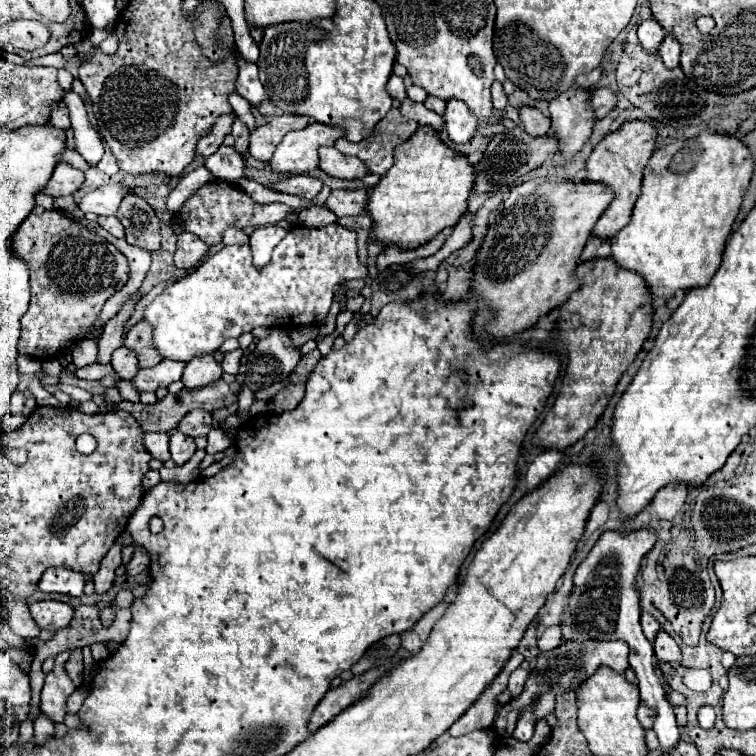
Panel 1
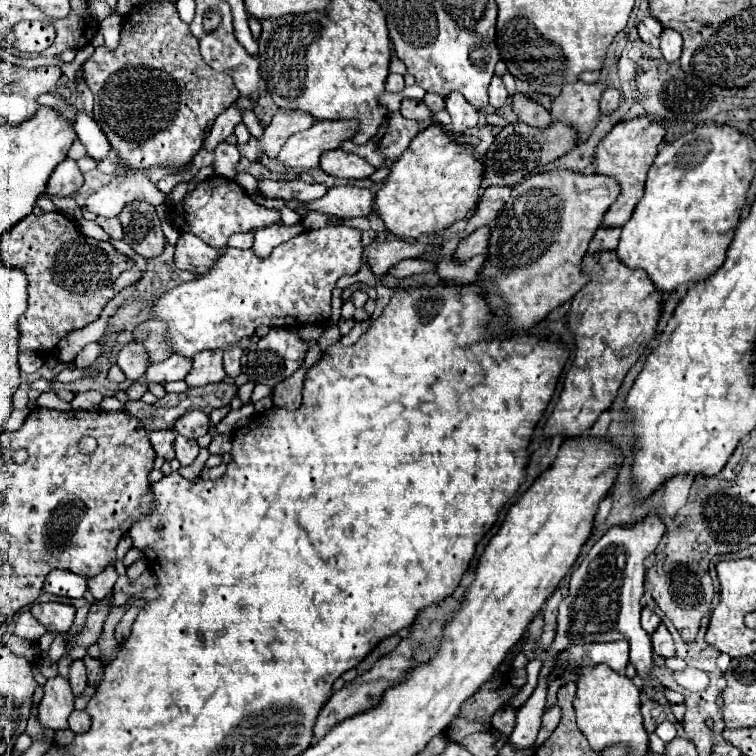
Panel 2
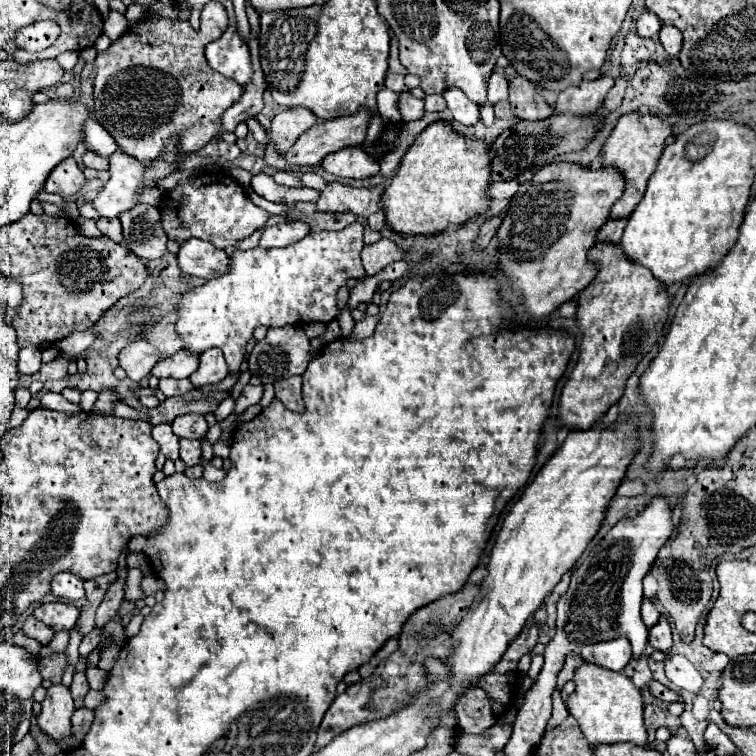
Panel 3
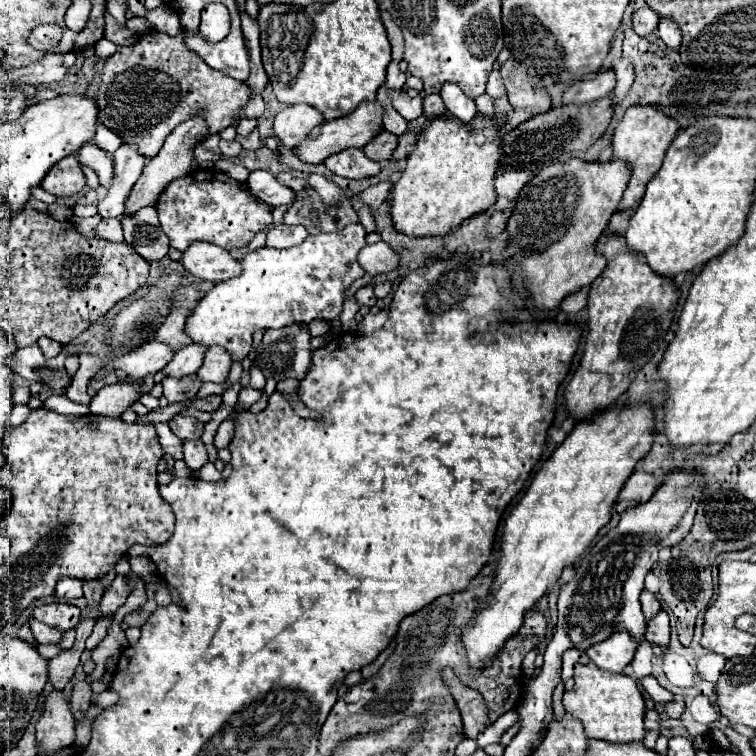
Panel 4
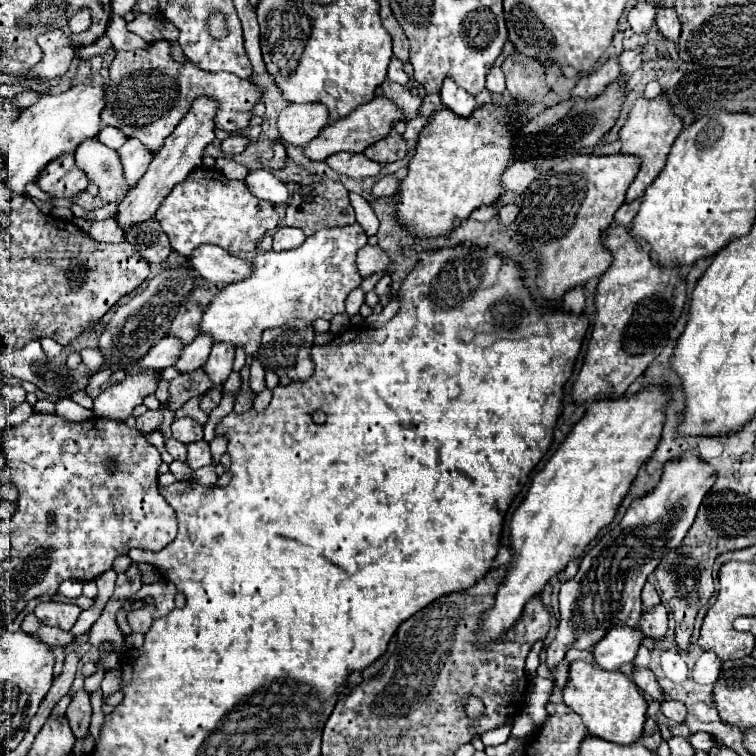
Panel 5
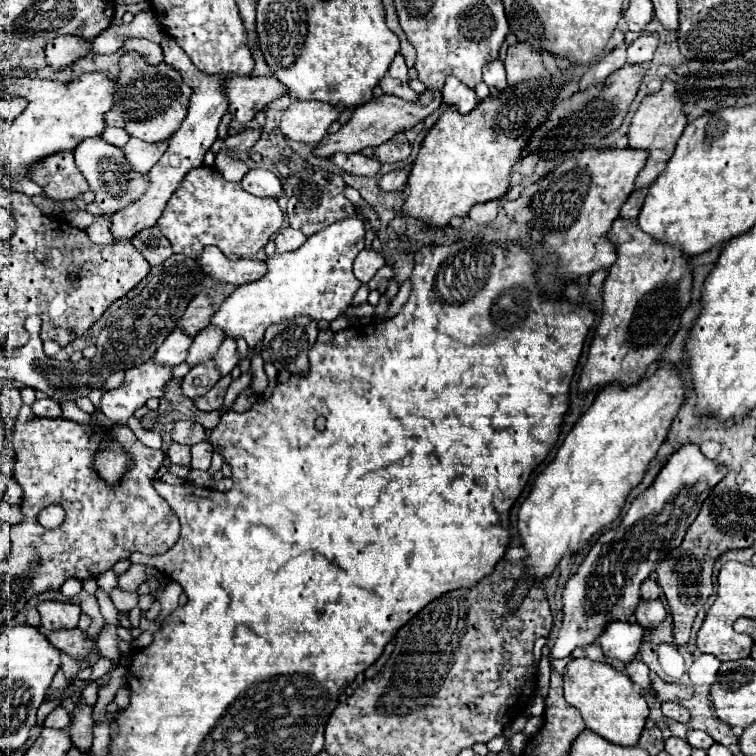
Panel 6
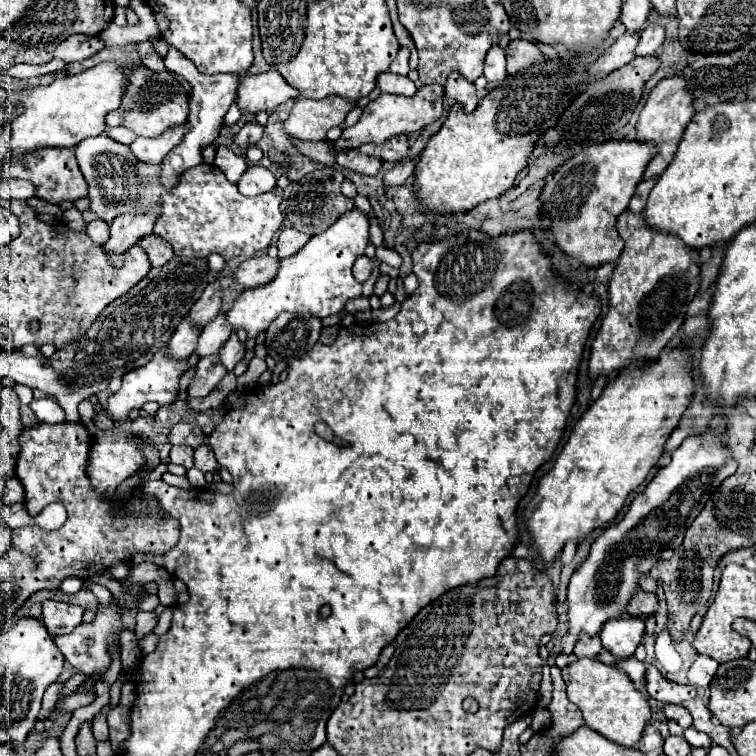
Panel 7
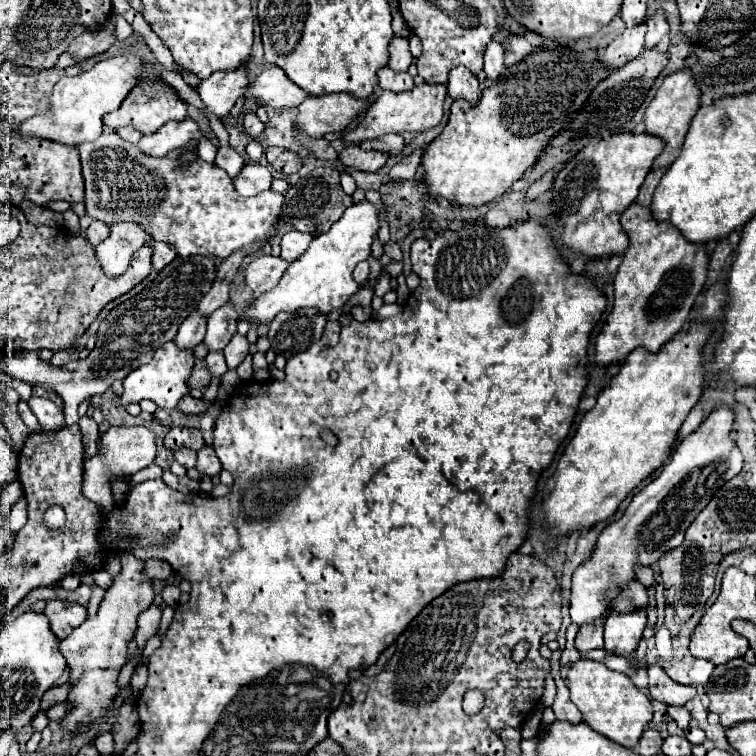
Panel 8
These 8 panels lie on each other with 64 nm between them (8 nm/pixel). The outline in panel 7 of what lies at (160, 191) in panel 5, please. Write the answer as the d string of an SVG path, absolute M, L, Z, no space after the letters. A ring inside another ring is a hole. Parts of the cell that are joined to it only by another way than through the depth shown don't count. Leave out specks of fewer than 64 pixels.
M168 44L168 54L164 58L164 64L168 70L180 74L190 86L192 86L192 94L190 94L190 114L188 114L188 132L184 134L184 138L180 140L180 144L176 148L172 148L168 152L168 156L162 160L160 164L160 182L162 182L162 188L164 190L172 190L182 172L202 164L202 150L210 144L214 144L214 140L218 138L220 130L222 130L222 118L226 114L226 110L234 104L234 98L236 98L236 80L238 76L228 76L228 74L212 74L212 76L204 76L196 70L196 66L186 58L182 56L180 52L176 52L174 46ZM152 204L146 212L138 214L122 214L110 222L110 238L104 244L104 250L112 254L112 264L122 264L122 252L140 240L140 236L148 236L160 216L160 204Z

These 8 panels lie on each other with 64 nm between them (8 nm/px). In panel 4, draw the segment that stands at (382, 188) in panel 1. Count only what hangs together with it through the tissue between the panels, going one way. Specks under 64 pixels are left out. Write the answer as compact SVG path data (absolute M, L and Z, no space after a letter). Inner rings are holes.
M444 116L434 118L418 136L414 150L408 154L408 164L390 192L390 216L394 228L406 236L442 236L464 220L486 212L496 202L494 176L500 164L500 136L494 120L478 116L472 124L460 124Z

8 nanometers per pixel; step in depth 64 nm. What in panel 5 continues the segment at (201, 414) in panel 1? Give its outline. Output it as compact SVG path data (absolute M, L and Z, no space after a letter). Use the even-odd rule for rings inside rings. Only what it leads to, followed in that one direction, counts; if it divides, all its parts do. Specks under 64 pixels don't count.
M174 418L172 422L172 436L184 444L202 438L202 424L192 418Z

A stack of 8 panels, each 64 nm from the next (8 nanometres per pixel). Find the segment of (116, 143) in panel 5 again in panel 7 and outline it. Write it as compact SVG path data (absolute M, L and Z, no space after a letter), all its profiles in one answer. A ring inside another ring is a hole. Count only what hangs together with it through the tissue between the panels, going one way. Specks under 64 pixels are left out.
M108 128L106 136L110 136L112 140L116 140L120 144L130 144L136 138L136 134L132 130L128 130L128 128Z

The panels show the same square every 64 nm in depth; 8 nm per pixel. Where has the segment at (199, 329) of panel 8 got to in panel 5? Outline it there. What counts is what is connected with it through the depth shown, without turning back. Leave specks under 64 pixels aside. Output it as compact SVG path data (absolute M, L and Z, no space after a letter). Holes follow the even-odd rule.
M162 338L160 342L156 342L148 354L144 358L140 358L138 362L134 362L132 366L138 368L150 368L150 370L164 370L168 366L172 366L176 362L176 356L180 356L180 348L184 348L182 344L176 344L176 340L172 338Z

